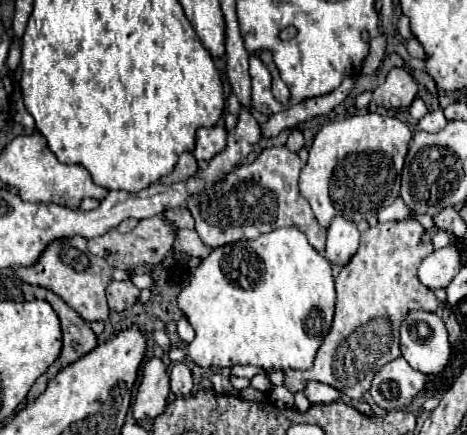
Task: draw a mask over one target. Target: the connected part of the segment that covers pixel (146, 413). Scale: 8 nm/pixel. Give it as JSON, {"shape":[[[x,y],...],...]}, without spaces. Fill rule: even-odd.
{"shape":[[[152,357],[144,363],[142,369],[142,383],[138,387],[136,399],[134,399],[134,419],[154,419],[166,409],[166,399],[170,393],[168,385],[168,371],[162,363],[162,359]]]}

